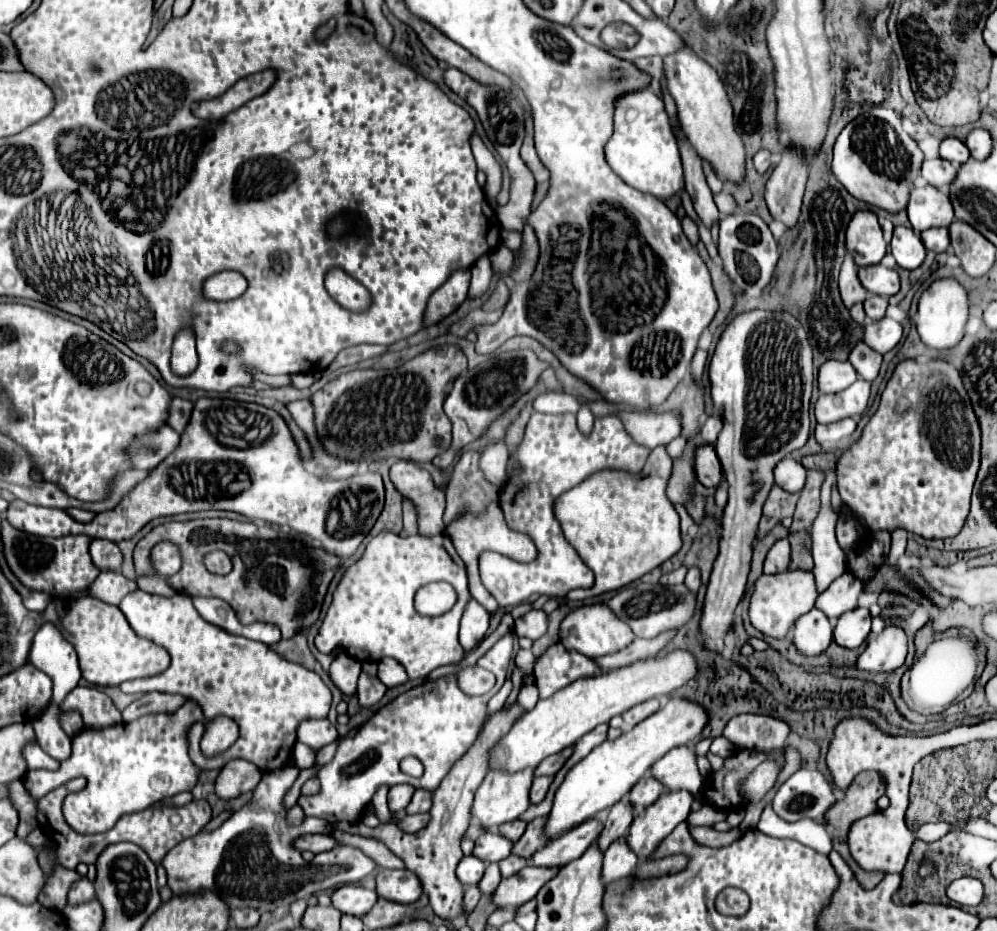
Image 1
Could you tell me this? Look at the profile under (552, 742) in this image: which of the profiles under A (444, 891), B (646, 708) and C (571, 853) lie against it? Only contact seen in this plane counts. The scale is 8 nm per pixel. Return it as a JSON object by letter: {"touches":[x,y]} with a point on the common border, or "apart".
{"A":{"touches":[498,739]},"B":{"touches":[641,702]},"C":"apart"}

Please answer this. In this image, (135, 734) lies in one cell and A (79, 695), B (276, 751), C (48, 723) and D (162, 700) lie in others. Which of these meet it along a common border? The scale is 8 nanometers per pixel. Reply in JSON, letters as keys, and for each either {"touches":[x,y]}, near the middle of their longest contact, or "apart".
{"A":{"touches":[103,726]},"B":{"touches":[189,733]},"C":{"touches":[70,751]},"D":{"touches":[155,712]}}

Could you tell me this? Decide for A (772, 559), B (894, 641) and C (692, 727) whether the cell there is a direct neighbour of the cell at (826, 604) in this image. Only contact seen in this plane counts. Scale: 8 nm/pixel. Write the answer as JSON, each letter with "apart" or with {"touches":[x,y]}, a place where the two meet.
{"A":"apart","B":"apart","C":"apart"}

